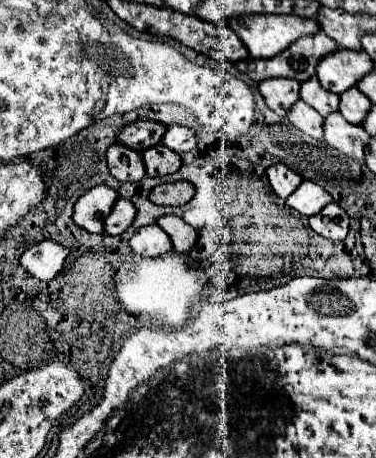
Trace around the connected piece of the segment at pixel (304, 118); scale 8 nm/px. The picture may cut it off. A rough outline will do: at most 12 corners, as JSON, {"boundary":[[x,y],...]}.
{"boundary":[[305,101],[287,117],[299,131],[323,139],[323,117]]}

